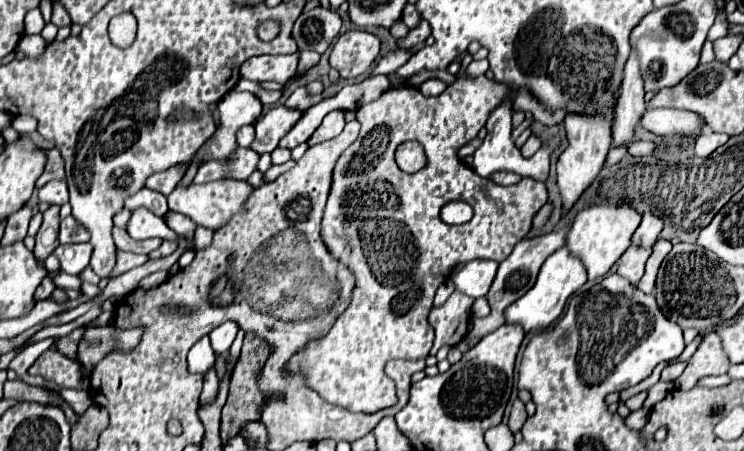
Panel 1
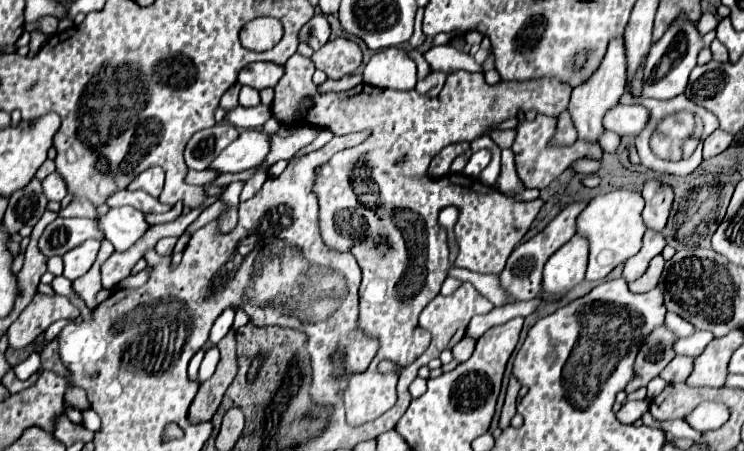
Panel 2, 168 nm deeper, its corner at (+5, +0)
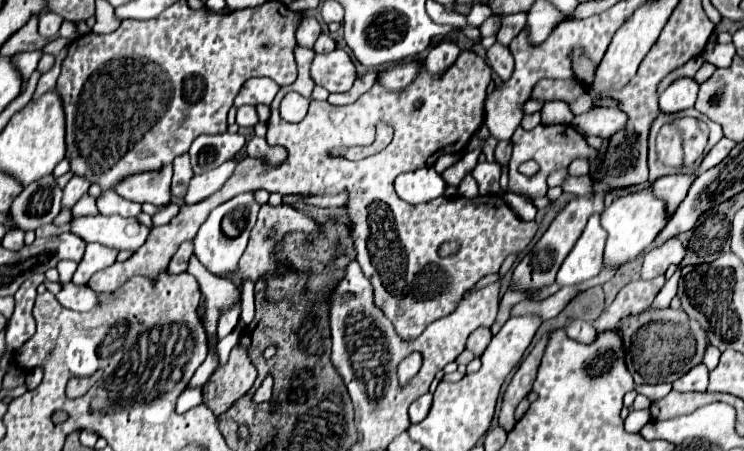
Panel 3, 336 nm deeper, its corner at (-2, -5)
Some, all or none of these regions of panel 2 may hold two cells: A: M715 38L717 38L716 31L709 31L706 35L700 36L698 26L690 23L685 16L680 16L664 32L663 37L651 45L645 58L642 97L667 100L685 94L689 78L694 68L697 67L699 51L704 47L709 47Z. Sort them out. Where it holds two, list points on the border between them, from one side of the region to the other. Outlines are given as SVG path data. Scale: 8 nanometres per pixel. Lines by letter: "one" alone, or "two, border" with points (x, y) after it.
A: one

